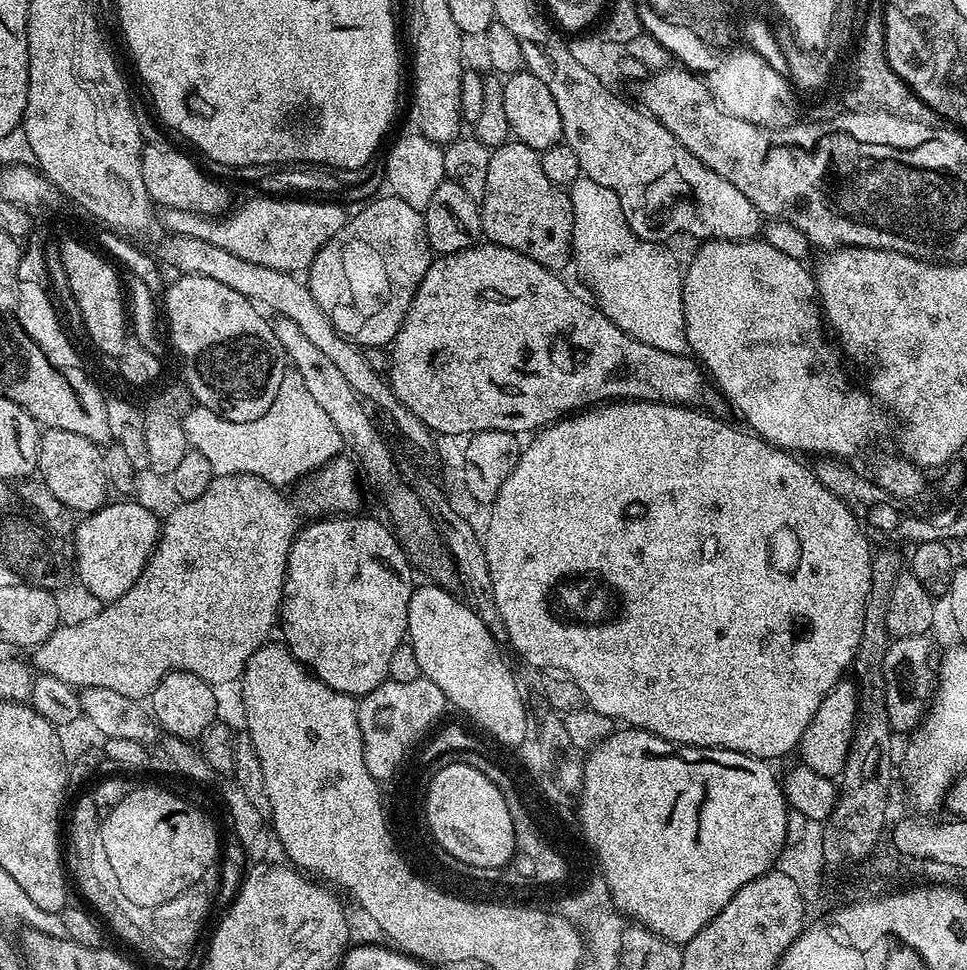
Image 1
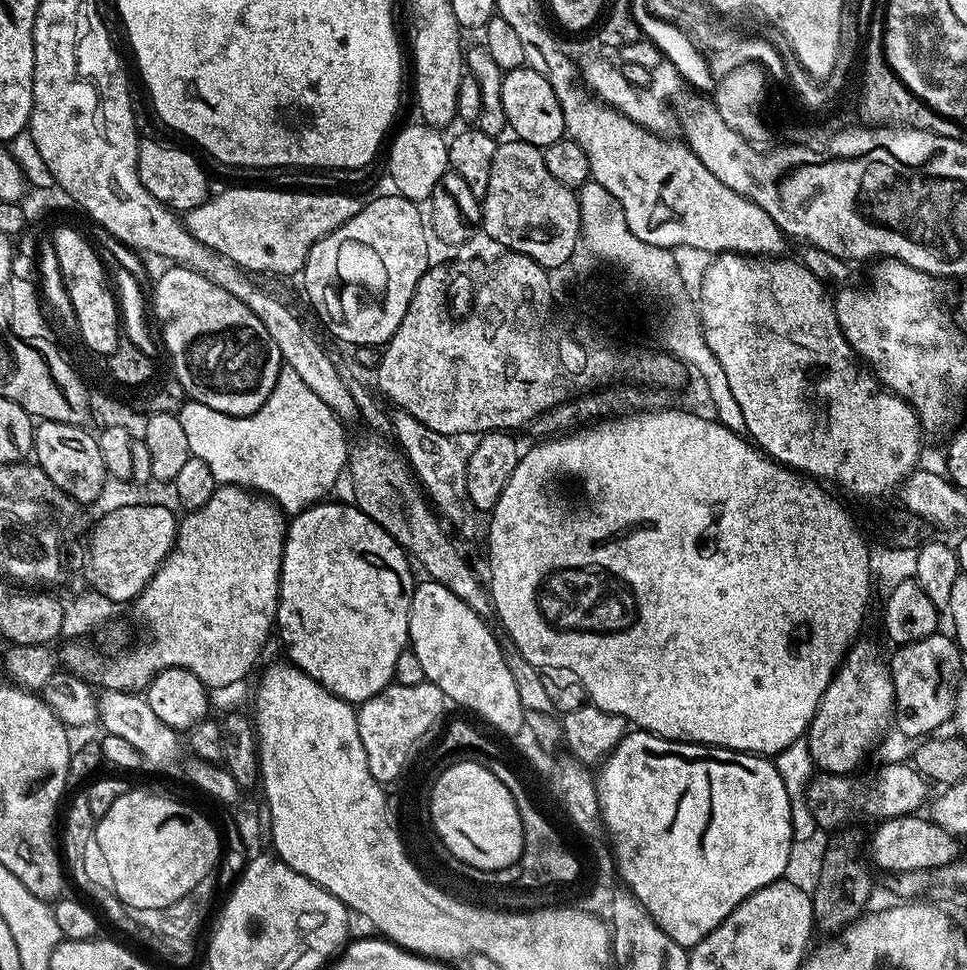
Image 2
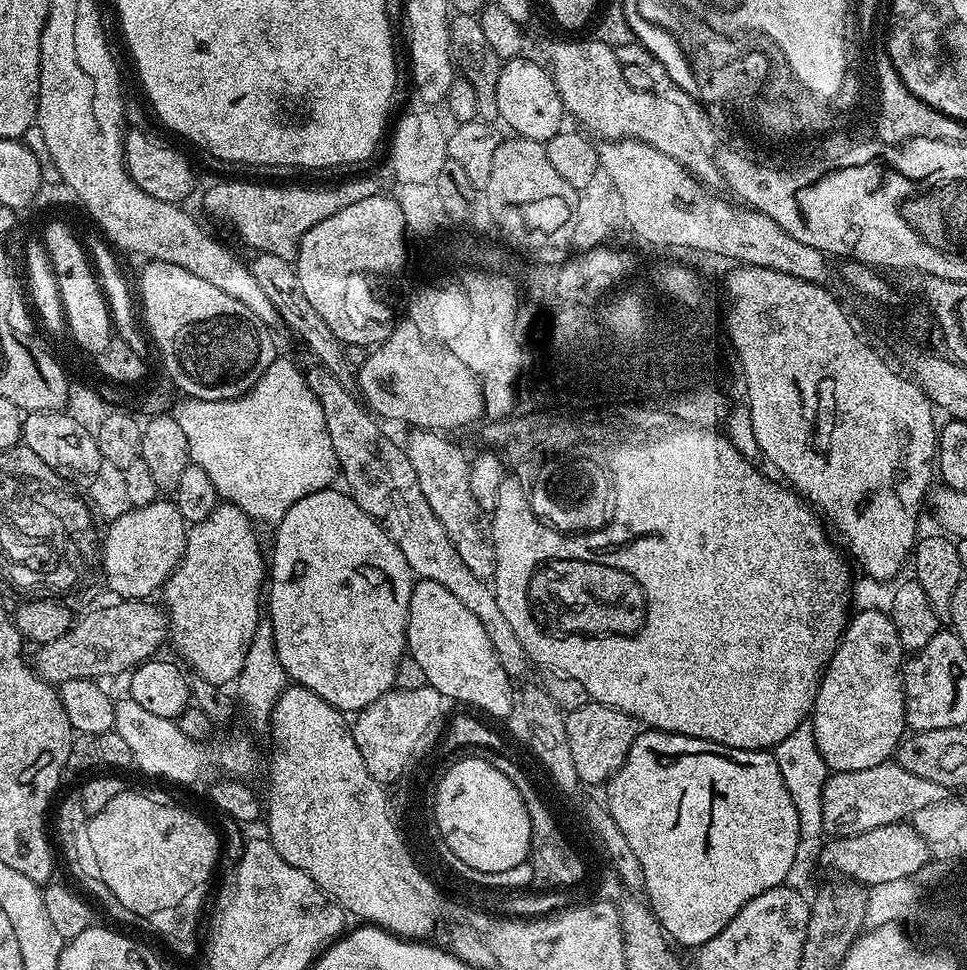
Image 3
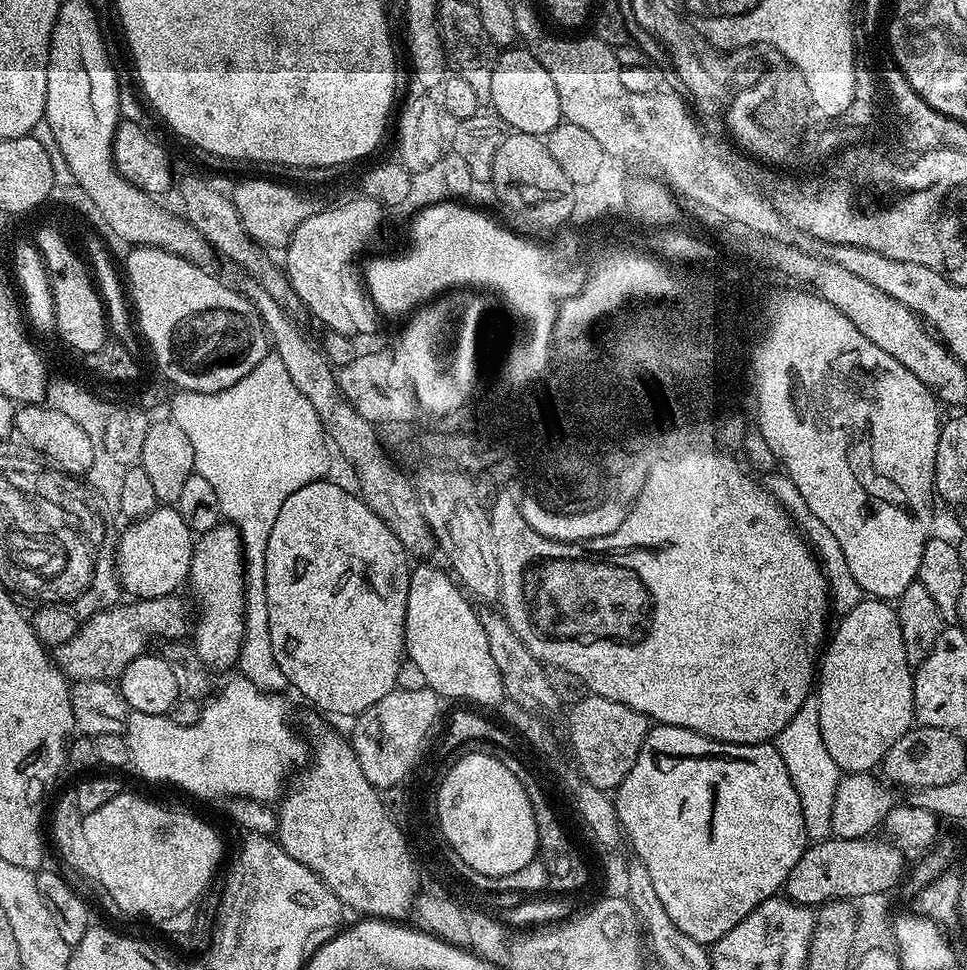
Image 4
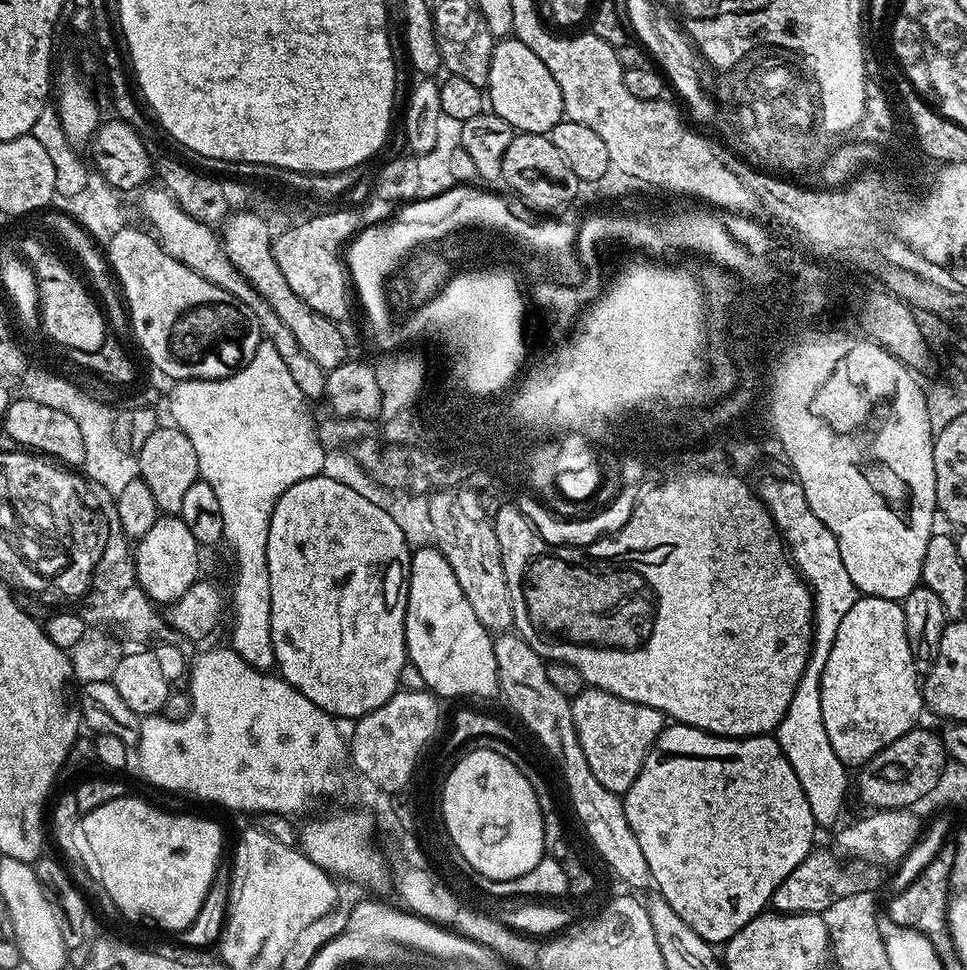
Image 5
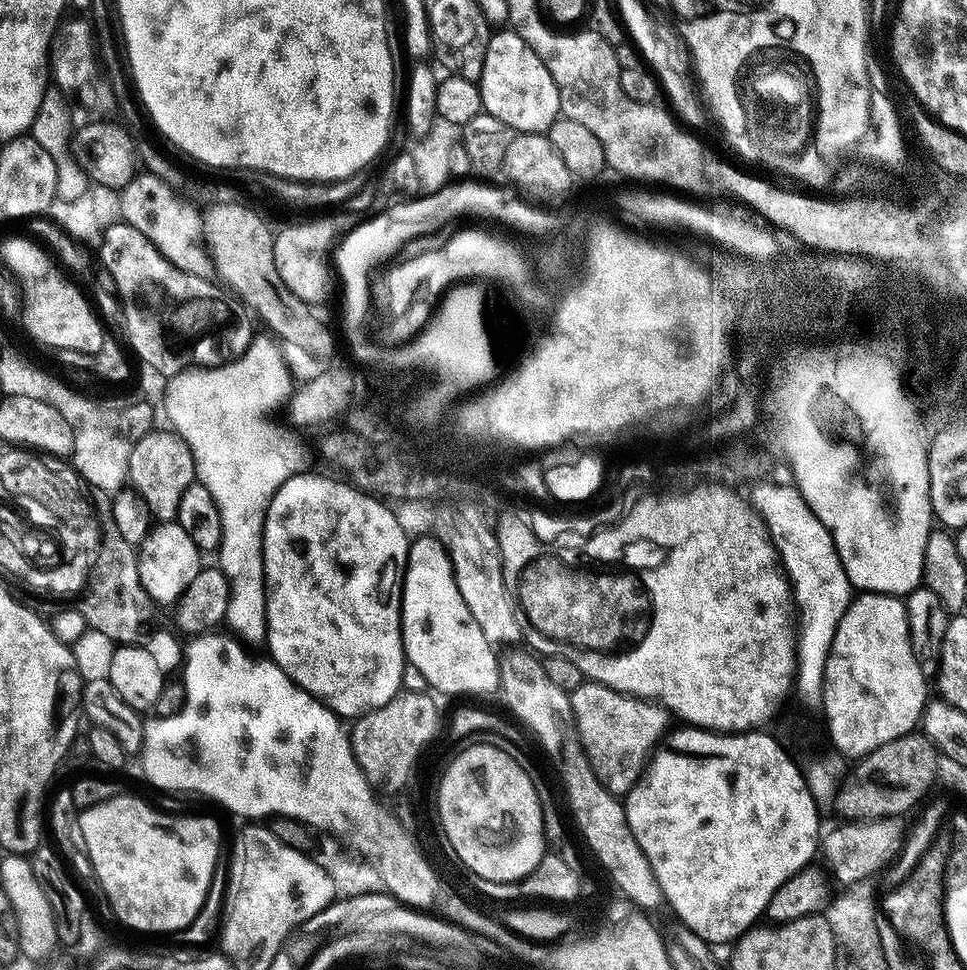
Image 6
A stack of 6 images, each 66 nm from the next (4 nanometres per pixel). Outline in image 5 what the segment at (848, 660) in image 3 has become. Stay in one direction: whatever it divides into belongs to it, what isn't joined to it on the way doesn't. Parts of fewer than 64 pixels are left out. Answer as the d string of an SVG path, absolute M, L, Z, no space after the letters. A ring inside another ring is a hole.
M861 595L855 602L854 606L850 606L850 611L846 613L846 618L842 618L841 624L838 626L838 634L834 634L834 646L830 646L830 658L826 658L826 666L822 670L822 678L820 679L820 693L822 694L822 722L826 722L826 734L830 737L830 746L834 746L834 754L838 754L838 758L846 766L863 766L868 763L870 758L874 758L874 754L878 754L886 746L890 746L890 742L894 742L898 738L902 738L902 734L906 734L912 728L917 727L920 711L925 711L924 694L922 691L922 676L918 671L916 659L910 654L910 642L906 638L906 618L904 617L903 603L887 600L886 598L878 598L877 596Z

